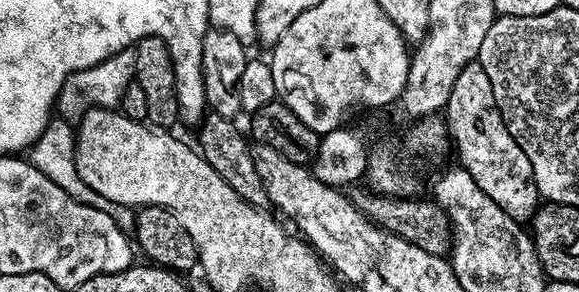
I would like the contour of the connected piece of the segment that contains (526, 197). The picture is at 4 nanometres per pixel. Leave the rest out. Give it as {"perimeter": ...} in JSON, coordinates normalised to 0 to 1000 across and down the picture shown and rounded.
{"perimeter":[[[827,209],[808,216],[798,250],[791,250],[791,277],[784,277],[784,305],[777,305],[770,432],[779,486],[784,503],[788,490],[788,517],[794,527],[793,568],[819,606],[819,634],[826,634],[826,647],[832,647],[832,661],[839,661],[839,675],[860,699],[883,750],[917,753],[936,682],[922,620],[922,579],[908,524],[902,524],[888,469],[881,469],[857,366],[846,264],[839,264],[839,236],[832,236]]]}

